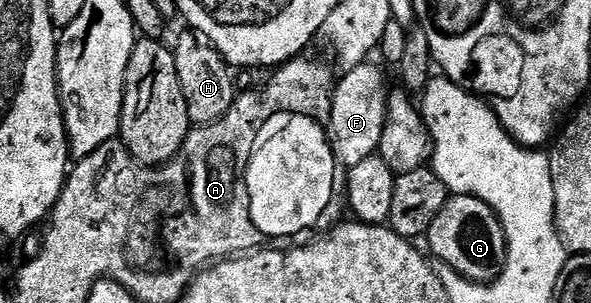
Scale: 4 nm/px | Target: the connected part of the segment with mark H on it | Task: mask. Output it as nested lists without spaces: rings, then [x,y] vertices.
[[[193,30],[185,31],[180,33],[178,41],[172,44],[172,51],[176,62],[176,74],[184,90],[184,102],[188,106],[188,118],[194,126],[215,124],[235,102],[235,73],[231,65],[227,64],[212,46],[208,34],[200,34]]]

